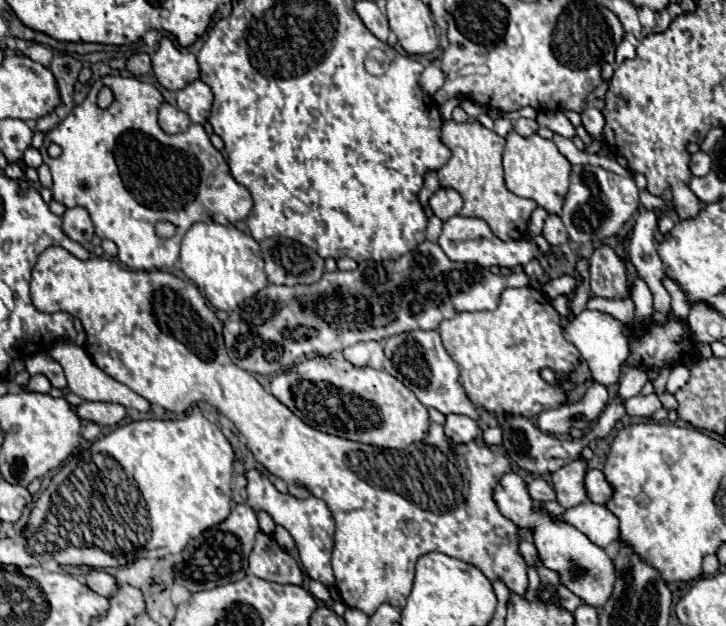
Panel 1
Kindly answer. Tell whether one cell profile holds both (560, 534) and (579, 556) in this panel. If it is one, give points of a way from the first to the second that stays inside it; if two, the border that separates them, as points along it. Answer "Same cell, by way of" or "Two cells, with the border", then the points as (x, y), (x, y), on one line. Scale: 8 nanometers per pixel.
Same cell, by way of (566, 548)

